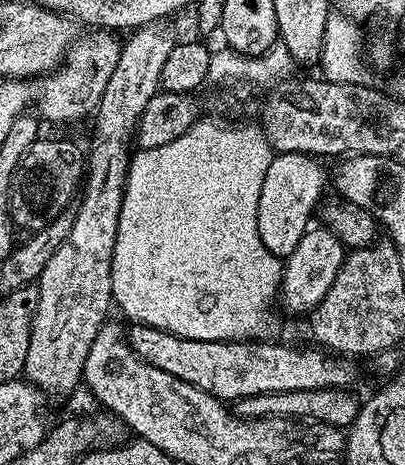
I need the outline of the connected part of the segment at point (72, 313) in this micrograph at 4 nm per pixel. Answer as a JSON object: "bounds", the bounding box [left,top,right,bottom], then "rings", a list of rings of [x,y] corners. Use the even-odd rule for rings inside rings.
{"bounds":[25,25,176,397],"rings":[[[151,25],[148,27],[139,27],[129,36],[130,39],[121,44],[118,52],[118,60],[116,61],[116,69],[112,69],[112,77],[108,77],[108,85],[104,89],[104,97],[100,97],[98,109],[94,123],[94,141],[88,147],[88,170],[84,175],[84,186],[80,191],[80,198],[77,200],[76,208],[73,212],[74,220],[72,221],[72,233],[68,233],[68,237],[64,241],[64,245],[60,245],[60,249],[56,249],[56,253],[52,253],[52,258],[49,259],[48,265],[44,265],[44,273],[40,273],[40,277],[36,280],[36,286],[40,293],[40,305],[36,305],[36,317],[30,326],[30,340],[28,341],[28,357],[26,358],[25,378],[33,383],[43,395],[53,397],[53,395],[70,395],[77,389],[78,383],[83,382],[82,370],[84,369],[84,361],[88,357],[88,349],[92,349],[92,341],[96,341],[96,333],[102,327],[102,324],[107,322],[106,315],[112,311],[112,253],[116,249],[116,229],[120,225],[120,205],[124,201],[124,189],[126,188],[126,174],[130,168],[130,160],[132,158],[132,150],[130,151],[130,143],[135,142],[136,132],[138,130],[138,122],[144,113],[144,109],[148,109],[148,101],[152,101],[152,97],[158,94],[160,90],[161,70],[164,69],[164,63],[168,60],[169,53],[172,52],[176,44],[176,38],[168,28],[162,27],[166,25]]]}

